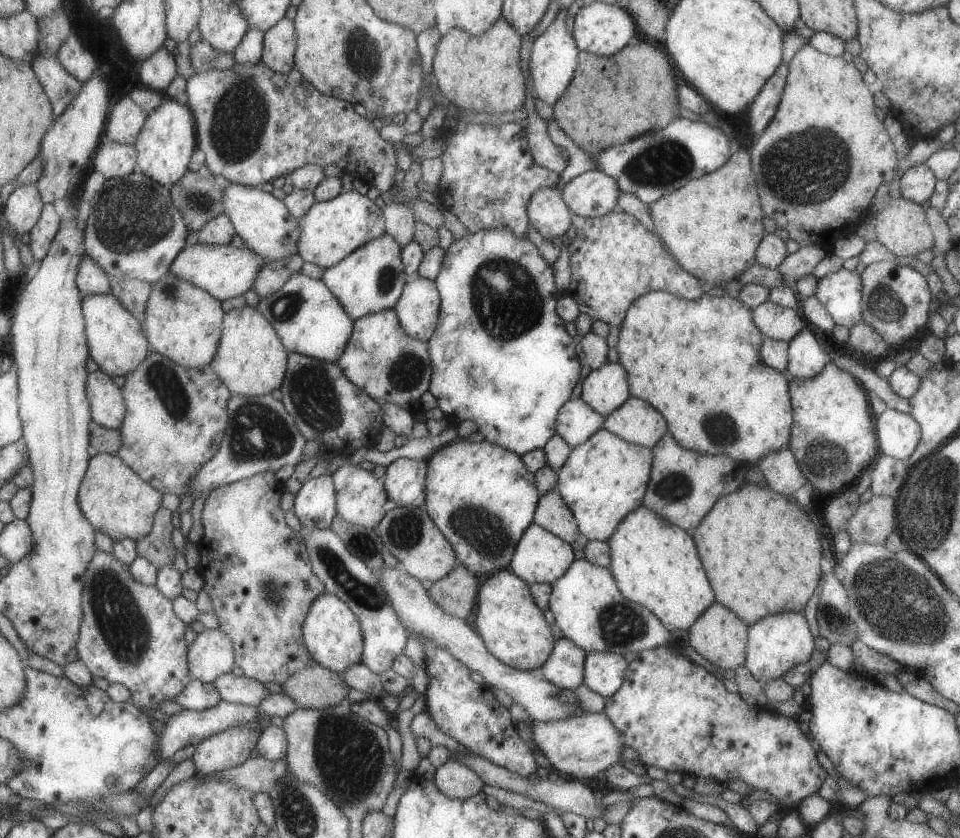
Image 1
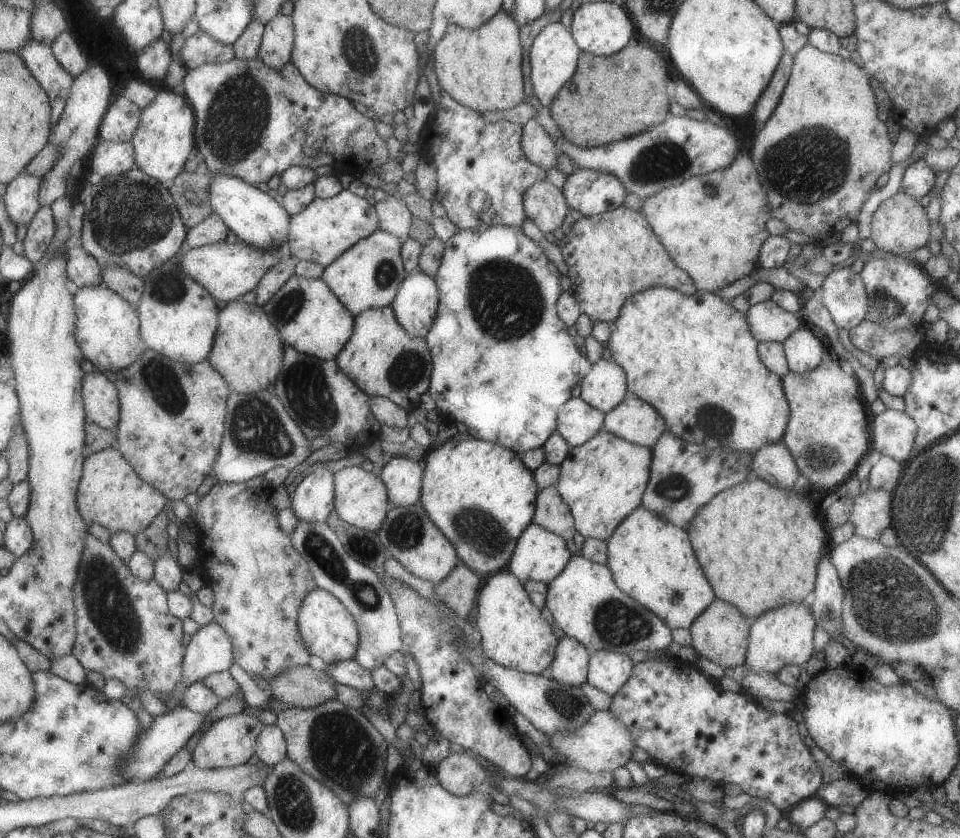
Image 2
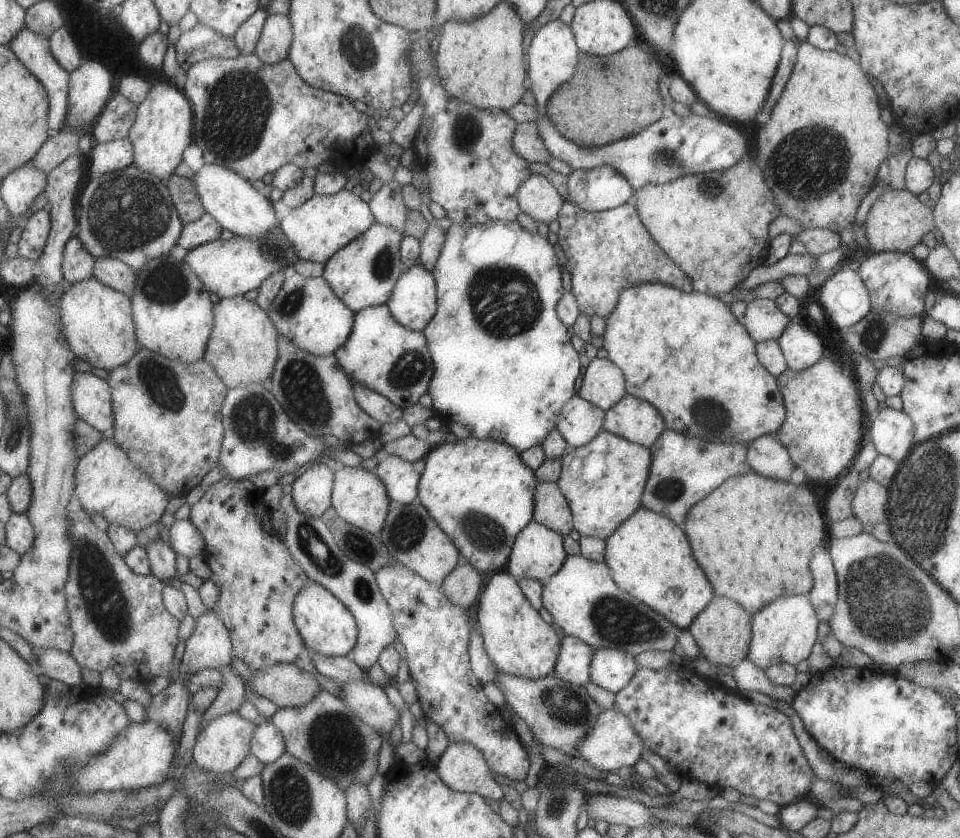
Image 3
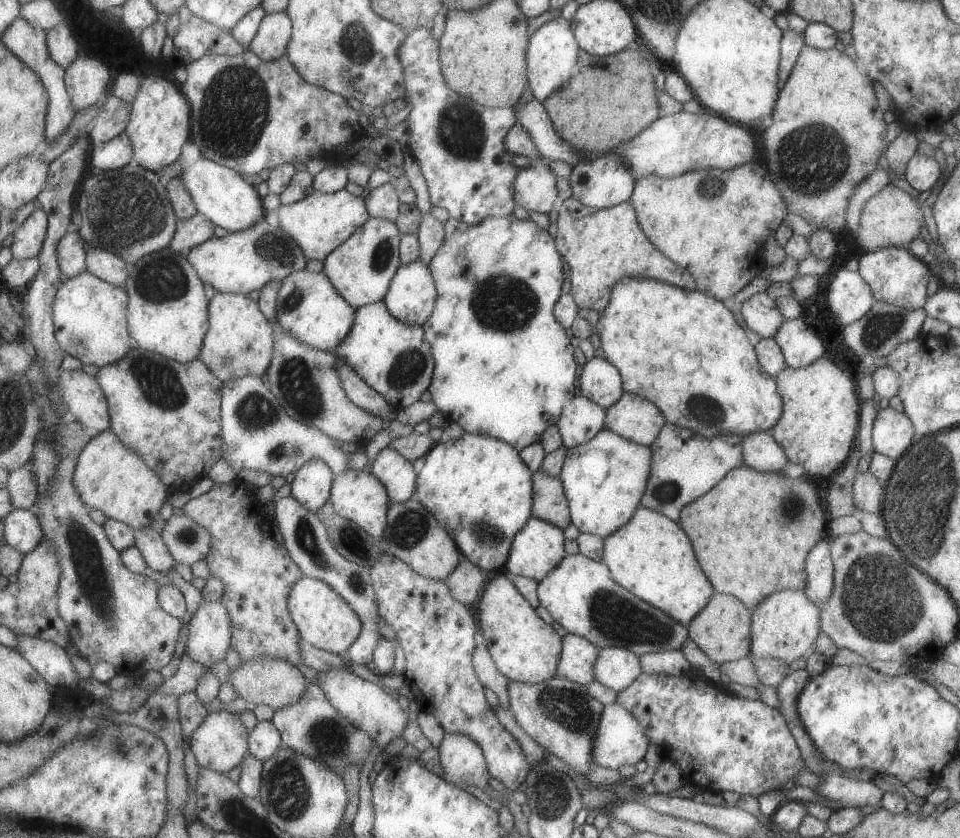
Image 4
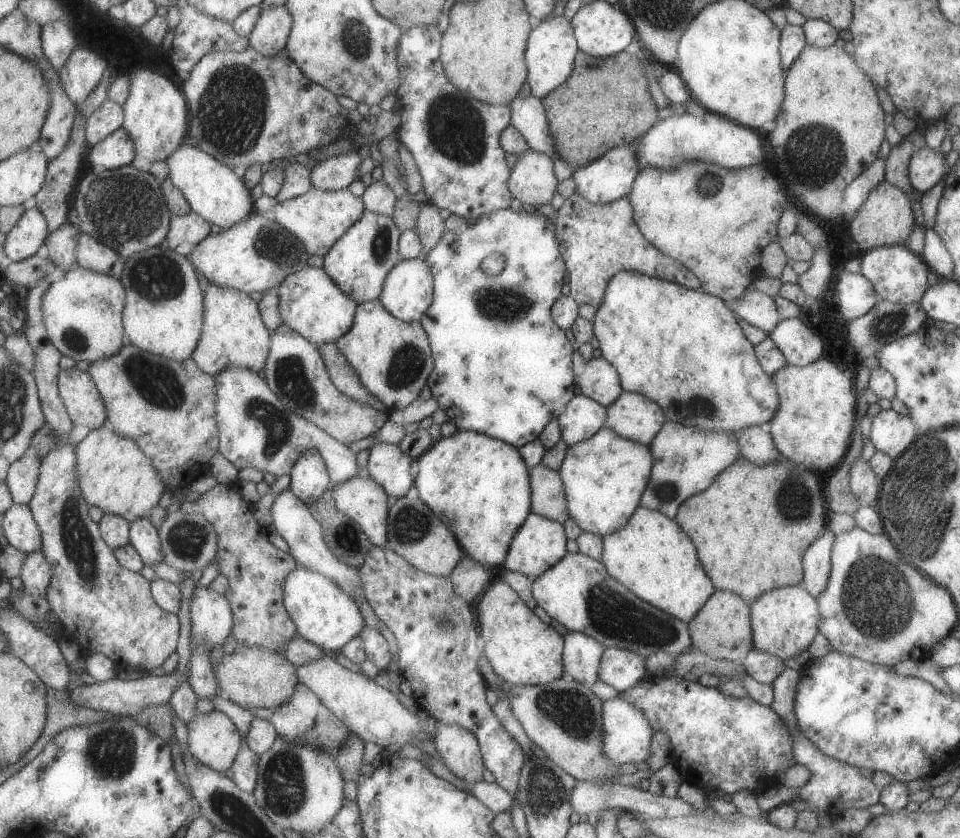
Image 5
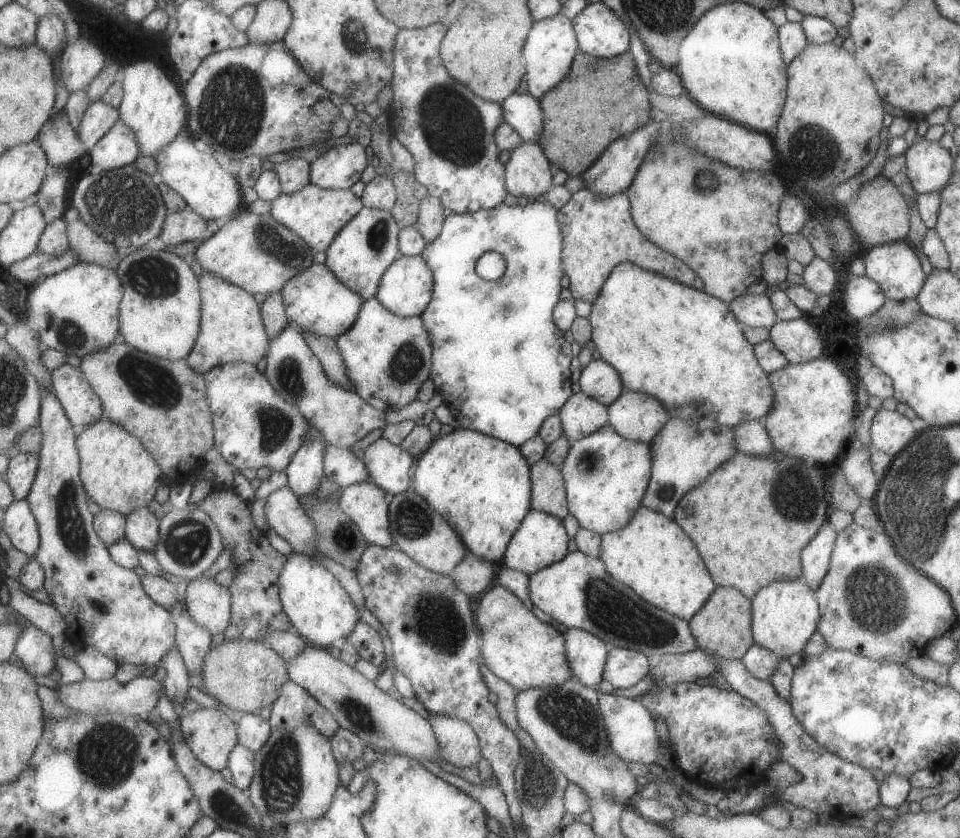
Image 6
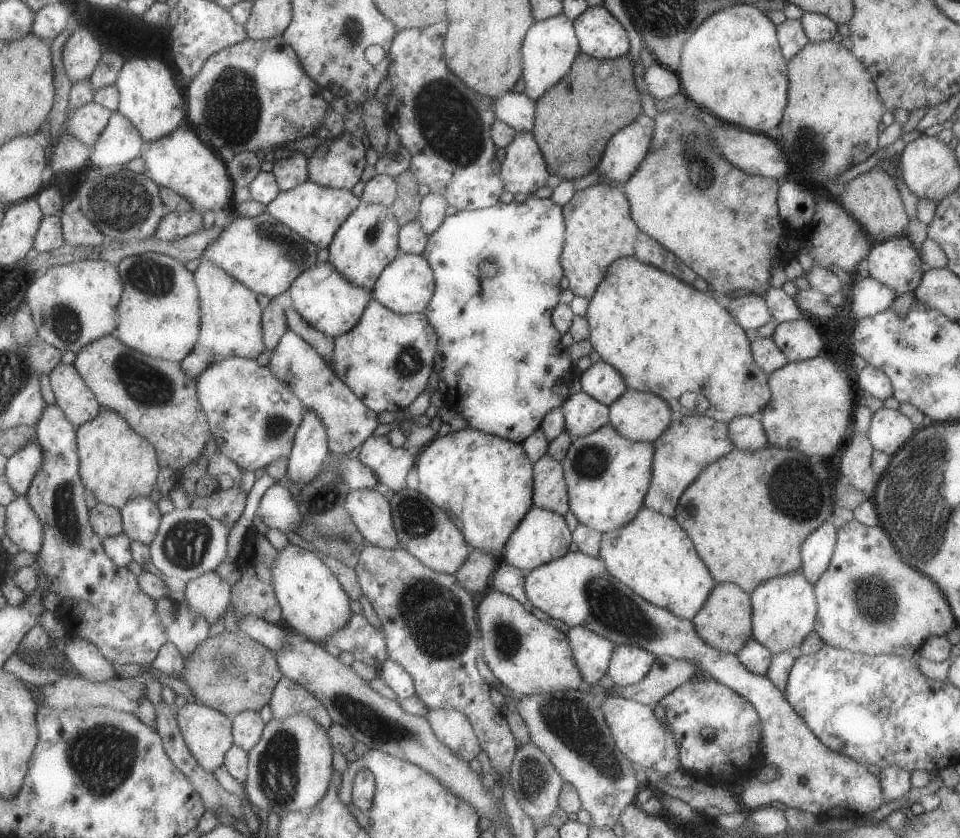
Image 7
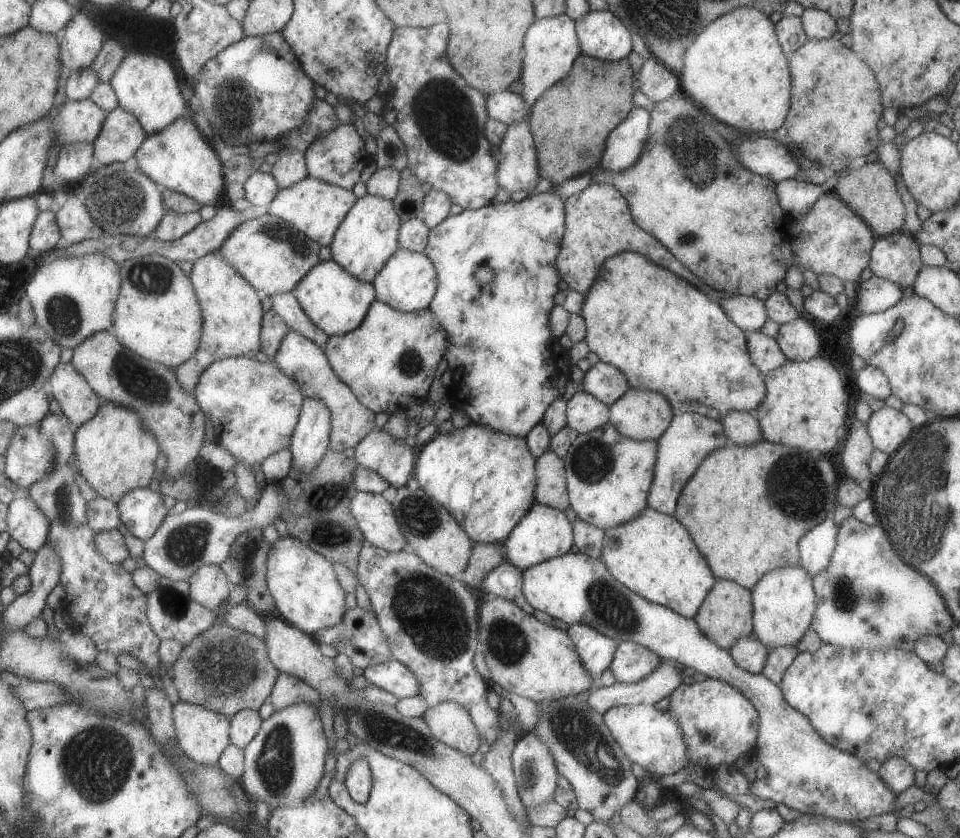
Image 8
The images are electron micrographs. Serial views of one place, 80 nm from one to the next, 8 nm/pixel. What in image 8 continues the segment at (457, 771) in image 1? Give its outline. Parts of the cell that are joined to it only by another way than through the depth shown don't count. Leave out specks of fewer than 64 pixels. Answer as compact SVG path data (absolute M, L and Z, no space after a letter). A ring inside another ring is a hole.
M452 702L439 703L427 707L422 717L439 742L468 757L477 752L480 738L469 713L462 706Z

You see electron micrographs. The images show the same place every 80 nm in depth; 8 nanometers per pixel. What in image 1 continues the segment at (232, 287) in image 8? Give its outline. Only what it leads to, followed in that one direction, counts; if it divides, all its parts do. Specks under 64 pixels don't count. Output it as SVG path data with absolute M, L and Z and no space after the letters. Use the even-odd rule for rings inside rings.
M245 306L224 312L219 348L209 366L229 392L248 397L269 395L282 385L287 355L267 319L257 309Z

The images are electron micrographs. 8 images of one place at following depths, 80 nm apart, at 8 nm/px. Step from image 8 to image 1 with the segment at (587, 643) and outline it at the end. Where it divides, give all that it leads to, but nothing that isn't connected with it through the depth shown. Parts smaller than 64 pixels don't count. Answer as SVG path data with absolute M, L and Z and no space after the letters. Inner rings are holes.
M561 637L554 642L551 654L540 666L543 678L562 689L574 689L583 680L583 652L568 638Z

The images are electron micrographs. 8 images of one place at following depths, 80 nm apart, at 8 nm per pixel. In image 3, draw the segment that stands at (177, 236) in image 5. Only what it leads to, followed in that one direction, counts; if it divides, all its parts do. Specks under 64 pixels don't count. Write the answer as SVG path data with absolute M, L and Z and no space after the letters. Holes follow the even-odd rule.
M203 213L195 222L183 224L176 244L187 250L195 249L196 246L216 241L221 229L220 223L212 215Z

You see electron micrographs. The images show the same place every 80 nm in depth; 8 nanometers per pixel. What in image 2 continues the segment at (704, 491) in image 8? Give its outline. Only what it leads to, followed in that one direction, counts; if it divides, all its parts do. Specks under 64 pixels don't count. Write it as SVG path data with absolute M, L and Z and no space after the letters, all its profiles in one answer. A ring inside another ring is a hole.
M751 476L731 488L718 492L705 506L700 507L689 523L686 533L688 534L696 559L701 565L703 574L713 589L715 599L735 606L749 622L755 620L759 615L762 615L768 610L777 609L778 607L789 605L790 603L799 605L809 600L814 590L816 568L821 554L823 554L823 540L825 540L825 532L819 525L815 510L815 504L809 500L807 493L797 495L793 489L778 489L755 476Z

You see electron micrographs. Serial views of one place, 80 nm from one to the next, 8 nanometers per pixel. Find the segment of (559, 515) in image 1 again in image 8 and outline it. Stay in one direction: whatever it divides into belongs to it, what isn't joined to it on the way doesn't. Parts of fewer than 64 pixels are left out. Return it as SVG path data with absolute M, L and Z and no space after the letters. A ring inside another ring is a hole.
M550 448L535 459L534 502L563 511L570 504L564 462Z

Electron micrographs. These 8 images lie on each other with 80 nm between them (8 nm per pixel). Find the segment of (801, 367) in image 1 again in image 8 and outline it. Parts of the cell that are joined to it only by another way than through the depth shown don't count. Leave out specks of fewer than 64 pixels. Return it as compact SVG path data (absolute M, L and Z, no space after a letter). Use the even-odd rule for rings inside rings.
M801 315L779 326L774 338L787 361L806 361L818 356L821 340L811 320Z

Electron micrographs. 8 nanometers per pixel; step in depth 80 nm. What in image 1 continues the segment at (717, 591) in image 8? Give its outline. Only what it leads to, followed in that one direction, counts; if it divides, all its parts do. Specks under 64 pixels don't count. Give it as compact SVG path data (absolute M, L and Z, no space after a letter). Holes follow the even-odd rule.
M715 602L706 608L687 630L688 646L700 654L707 662L721 670L735 669L743 666L745 660L745 647L748 637L748 626L728 608Z

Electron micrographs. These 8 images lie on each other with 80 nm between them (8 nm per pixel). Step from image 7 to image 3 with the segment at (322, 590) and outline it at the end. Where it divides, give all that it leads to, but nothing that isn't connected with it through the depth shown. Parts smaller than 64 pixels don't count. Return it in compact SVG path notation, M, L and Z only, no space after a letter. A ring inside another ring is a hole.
M308 580L295 595L292 615L297 632L310 652L326 657L345 657L355 646L358 630L353 615L338 598L320 584Z

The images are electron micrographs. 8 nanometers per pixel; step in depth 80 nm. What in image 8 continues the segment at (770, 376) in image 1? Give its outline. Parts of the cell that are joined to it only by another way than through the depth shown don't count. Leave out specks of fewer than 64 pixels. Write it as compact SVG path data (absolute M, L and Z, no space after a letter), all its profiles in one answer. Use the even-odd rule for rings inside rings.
M631 251L618 252L603 261L596 280L593 281L591 288L584 297L580 315L583 317L586 326L584 339L589 351L594 352L599 361L615 366L617 370L620 370L623 376L626 376L629 386L634 389L655 391L664 396L674 413L697 413L713 420L721 420L729 411L753 413L756 406L759 406L759 403L765 398L766 386L764 385L763 373L751 362L743 331L735 326L732 320L729 320L718 302L712 301L701 289L689 284L684 278L673 274L673 271L657 266L639 253Z

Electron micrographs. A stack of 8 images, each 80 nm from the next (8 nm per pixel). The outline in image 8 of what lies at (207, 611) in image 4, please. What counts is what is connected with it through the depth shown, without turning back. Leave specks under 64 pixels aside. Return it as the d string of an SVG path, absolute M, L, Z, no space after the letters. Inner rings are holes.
M201 565L186 581L191 600L215 613L231 588L219 565Z

